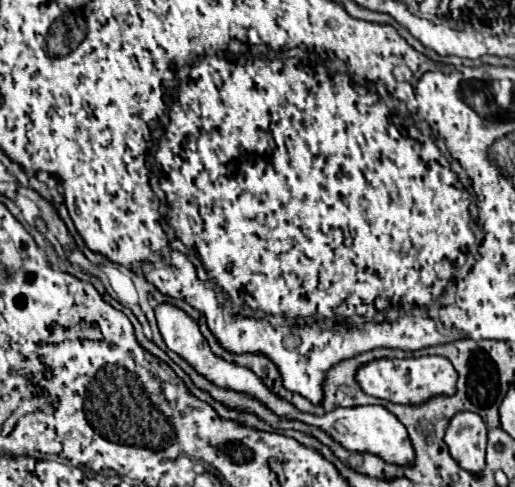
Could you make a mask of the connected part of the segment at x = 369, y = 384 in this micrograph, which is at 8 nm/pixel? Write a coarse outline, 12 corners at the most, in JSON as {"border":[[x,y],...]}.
{"border":[[442,356],[374,360],[360,388],[418,406],[456,394],[458,372]]}

